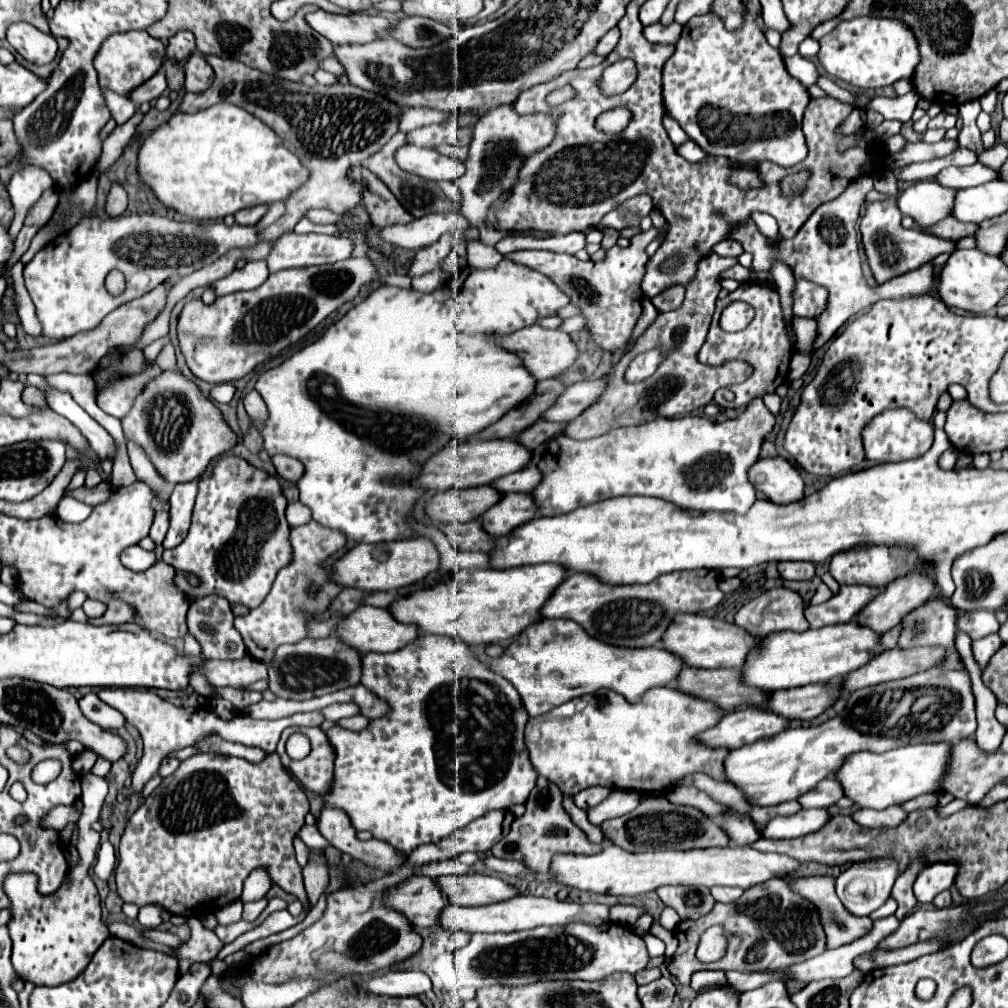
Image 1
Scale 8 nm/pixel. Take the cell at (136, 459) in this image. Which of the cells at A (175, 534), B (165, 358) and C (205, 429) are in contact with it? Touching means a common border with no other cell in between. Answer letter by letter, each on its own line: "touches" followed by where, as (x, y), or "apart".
A: touches (171, 493)
B: apart
C: touches (151, 461)

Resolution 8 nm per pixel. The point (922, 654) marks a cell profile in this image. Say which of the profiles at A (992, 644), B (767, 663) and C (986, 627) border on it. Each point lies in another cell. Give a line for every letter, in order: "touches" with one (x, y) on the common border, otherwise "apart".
A: apart
B: touches (864, 665)
C: apart

